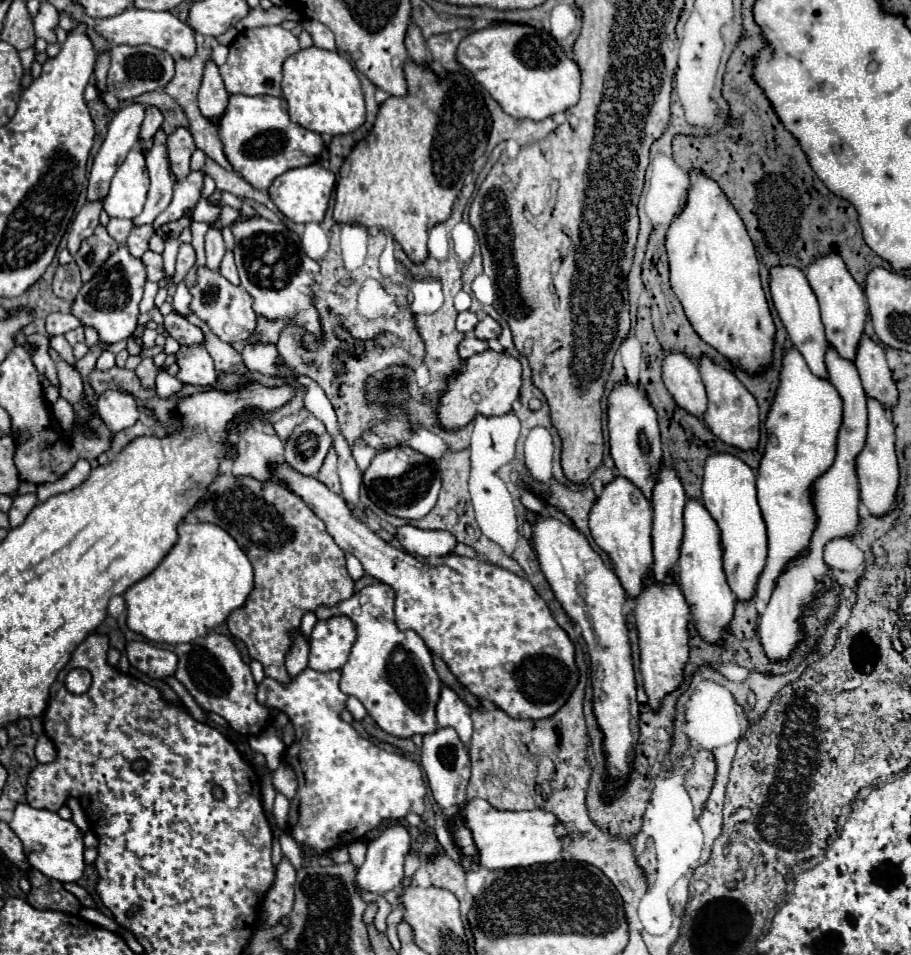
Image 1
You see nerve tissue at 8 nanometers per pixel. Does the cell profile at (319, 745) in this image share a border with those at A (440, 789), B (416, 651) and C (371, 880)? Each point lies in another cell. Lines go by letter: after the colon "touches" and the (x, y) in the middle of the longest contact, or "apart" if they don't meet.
A: touches (423, 776)
B: touches (339, 684)
C: touches (393, 822)

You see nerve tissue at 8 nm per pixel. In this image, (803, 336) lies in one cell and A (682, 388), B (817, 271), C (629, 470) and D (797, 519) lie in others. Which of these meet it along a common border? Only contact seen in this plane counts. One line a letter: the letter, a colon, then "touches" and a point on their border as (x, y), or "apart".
A: apart
B: touches (819, 308)
C: apart
D: touches (807, 364)

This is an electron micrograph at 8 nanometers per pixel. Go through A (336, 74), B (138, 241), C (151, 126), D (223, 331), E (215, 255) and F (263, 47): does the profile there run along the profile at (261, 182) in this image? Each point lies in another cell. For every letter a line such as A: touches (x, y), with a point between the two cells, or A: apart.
A: touches (295, 121)
B: apart
C: apart
D: apart
E: apart
F: touches (255, 95)

